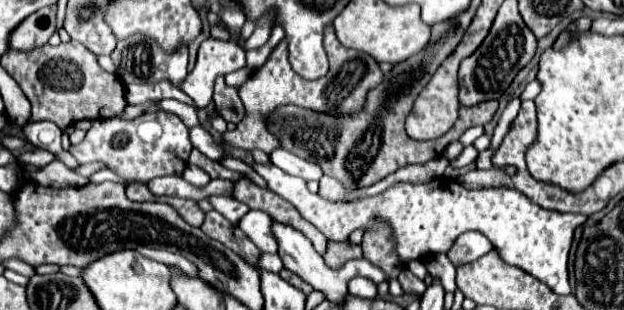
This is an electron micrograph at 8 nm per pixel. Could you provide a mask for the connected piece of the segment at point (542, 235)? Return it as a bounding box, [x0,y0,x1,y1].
[253,164,587,294]

